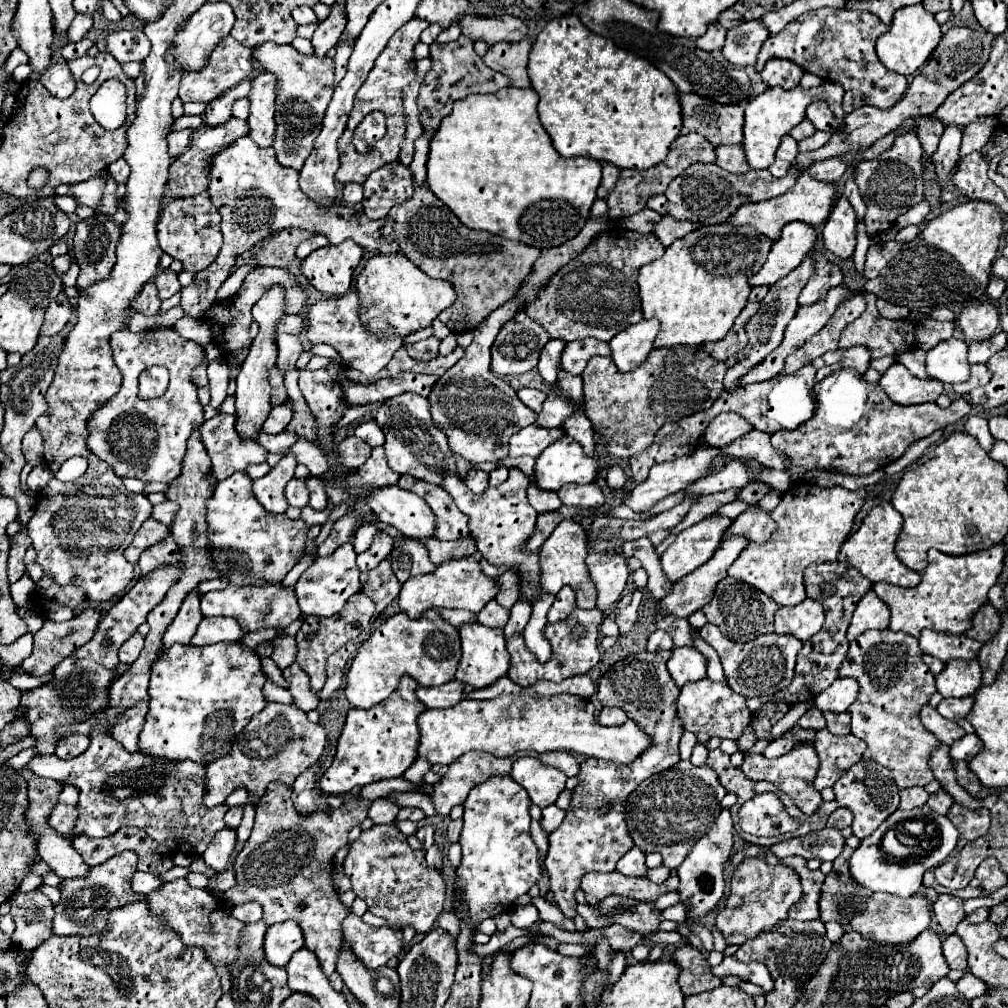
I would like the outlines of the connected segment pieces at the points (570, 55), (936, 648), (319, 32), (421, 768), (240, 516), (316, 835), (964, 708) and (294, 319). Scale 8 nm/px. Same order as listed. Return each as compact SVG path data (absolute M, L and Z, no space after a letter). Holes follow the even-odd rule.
M564 15L546 23L530 51L528 75L538 93L540 123L552 137L554 149L562 157L592 157L620 169L650 169L666 159L672 141L680 135L678 89L650 61L618 49L612 41L586 29L576 15Z
M922 629L918 641L920 641L922 653L932 655L940 661L974 659L982 647L978 641L966 635L944 635L930 629Z
M332 5L332 13L328 19L320 21L314 35L312 35L312 45L314 45L314 55L324 57L340 39L342 31L346 27L346 13L344 7Z
M416 759L408 769L406 769L406 773L402 775L406 781L412 781L412 783L422 783L422 777L424 777L424 773L428 771L430 767L428 767L428 763L426 761L422 761L422 759Z
M234 473L220 481L206 503L208 539L214 565L230 577L232 585L254 585L260 581L282 581L304 553L308 527L302 519L268 517L252 493L252 479L246 473ZM298 555L298 557L296 557Z
M268 785L268 793L264 793L256 805L252 835L234 859L236 885L224 893L224 899L232 905L258 901L264 909L262 921L266 925L288 919L296 921L304 933L306 947L316 953L322 971L330 977L336 971L342 947L340 921L348 915L348 909L340 903L338 893L332 887L332 857L338 849L348 845L350 829L368 817L370 801L346 797L340 809L300 817L292 807L290 795L292 789L288 785Z
M962 697L962 699L942 699L940 705L936 707L940 711L942 717L950 719L950 721L958 721L962 717L968 715L968 711L972 709L974 699L972 697Z
M286 315L284 321L280 321L278 333L300 333L304 327L304 319L300 315Z

